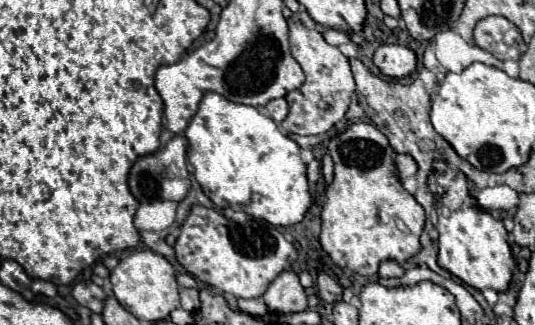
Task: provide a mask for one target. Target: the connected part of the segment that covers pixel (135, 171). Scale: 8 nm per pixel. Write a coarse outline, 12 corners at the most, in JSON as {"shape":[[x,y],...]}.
{"shape":[[187,140],[137,158],[137,202],[181,202],[189,190]]}

